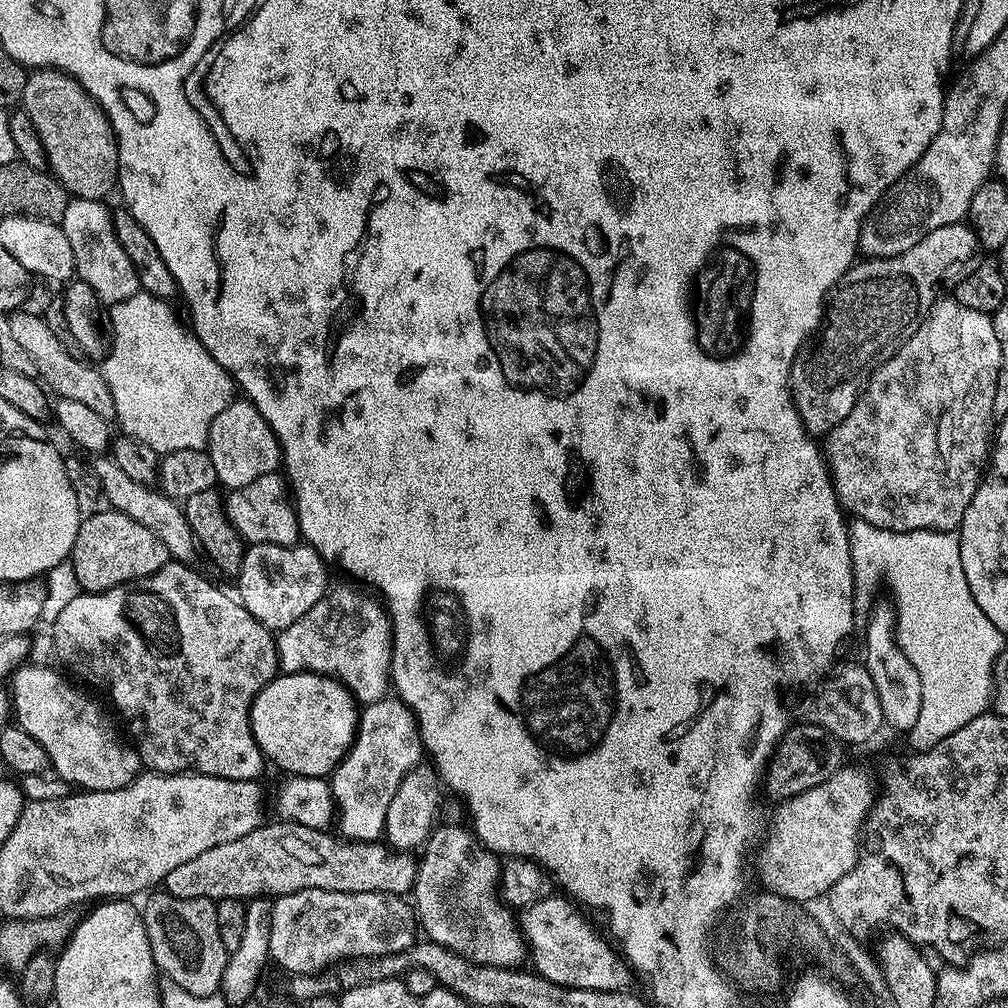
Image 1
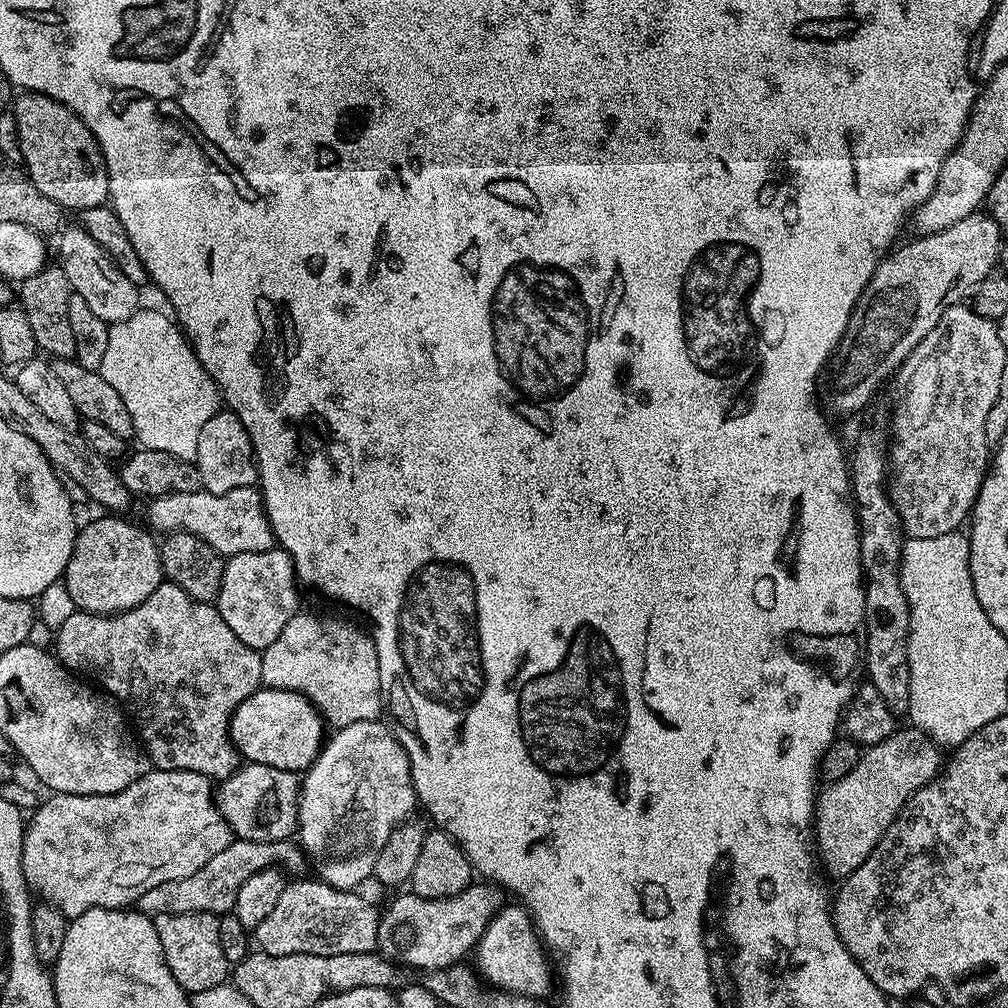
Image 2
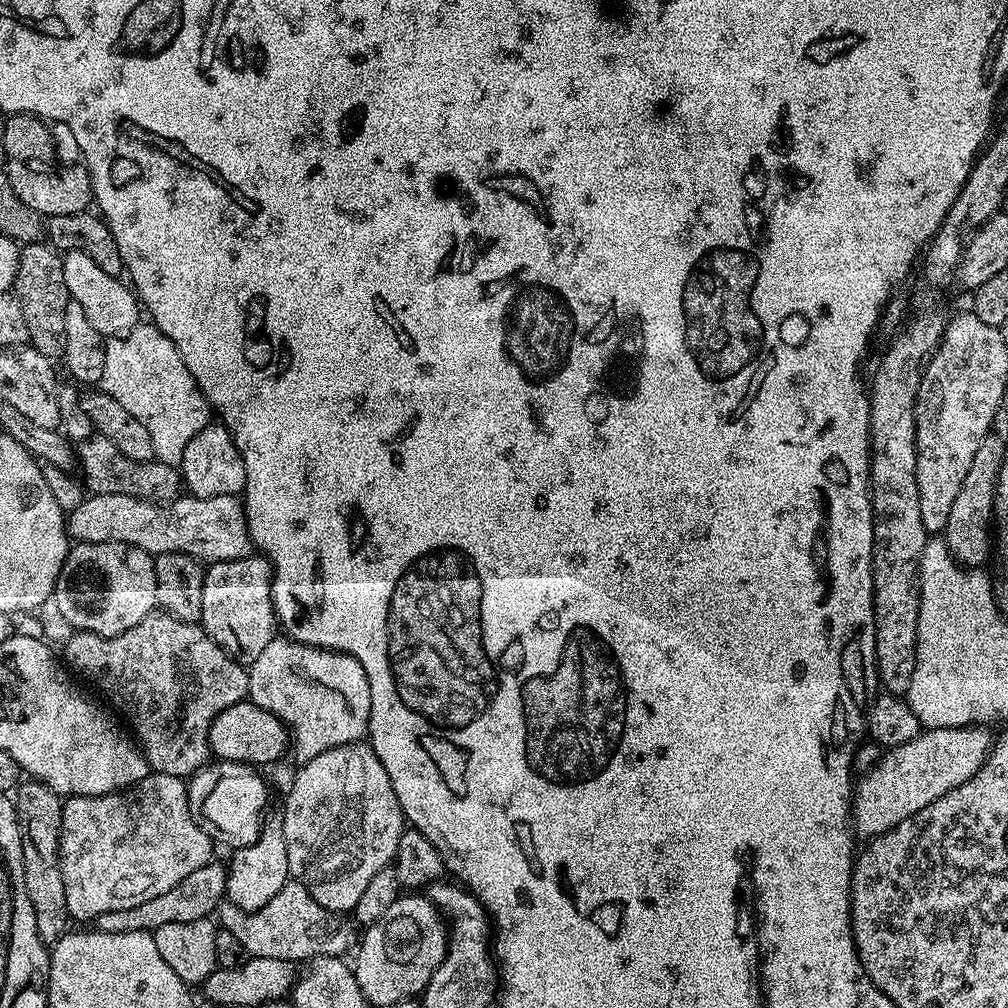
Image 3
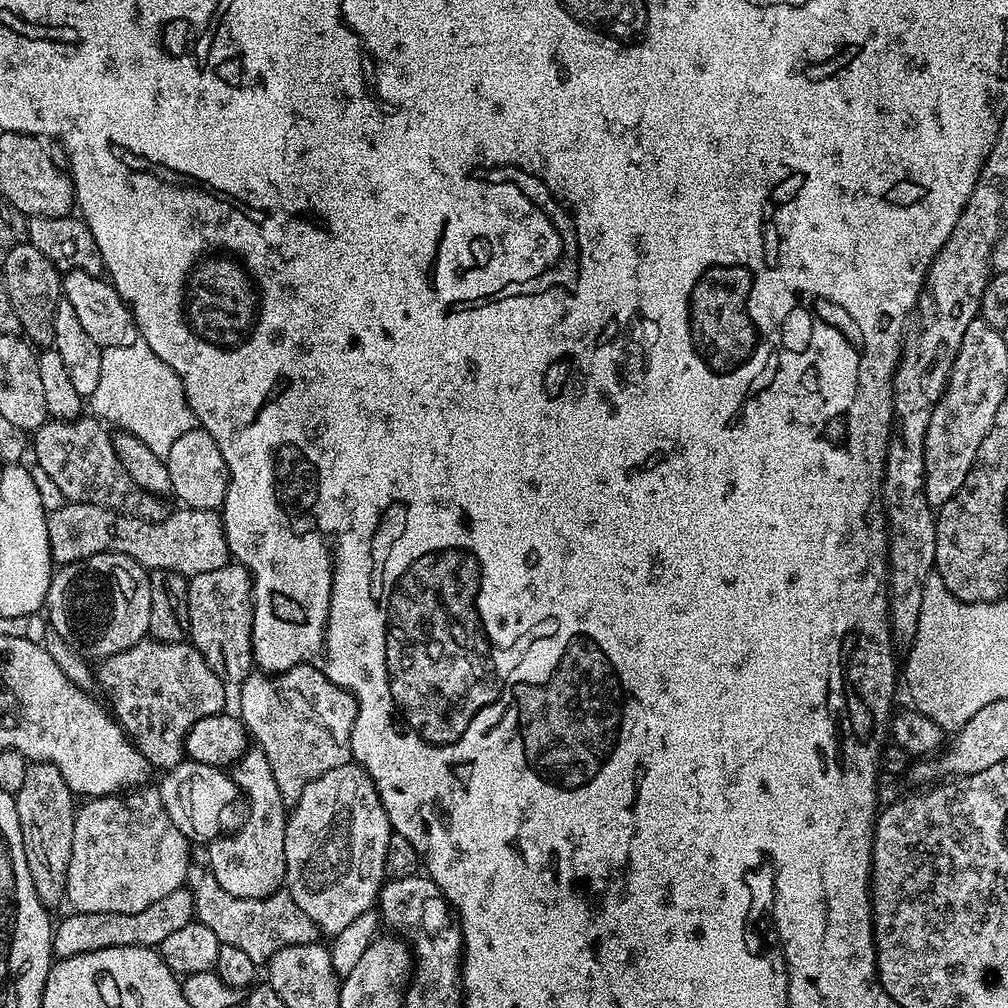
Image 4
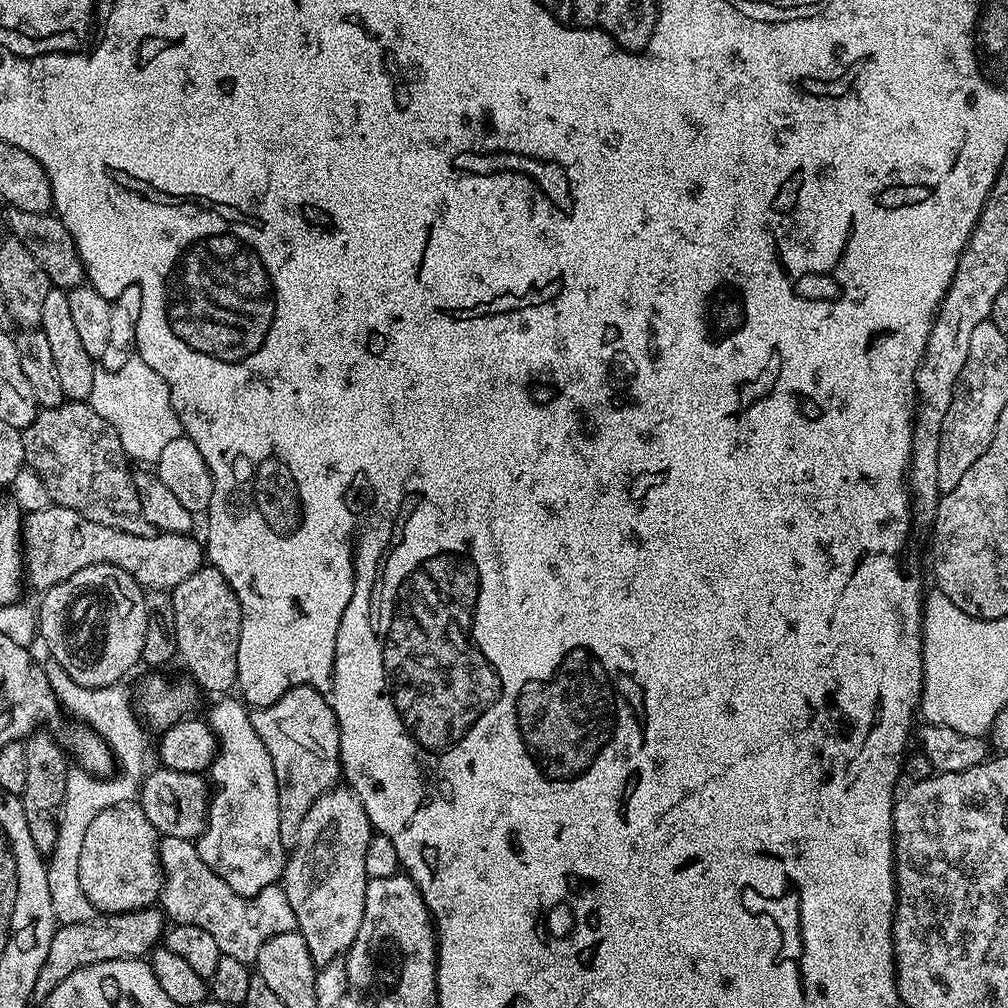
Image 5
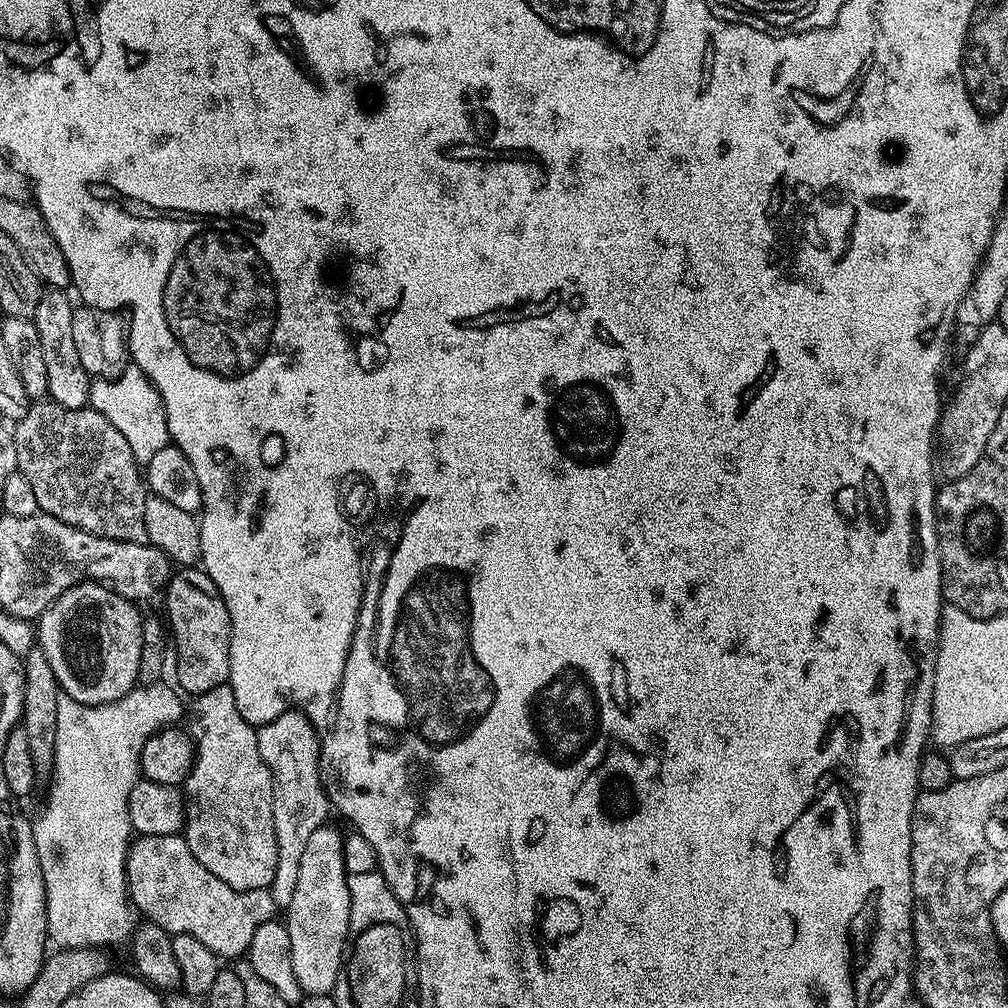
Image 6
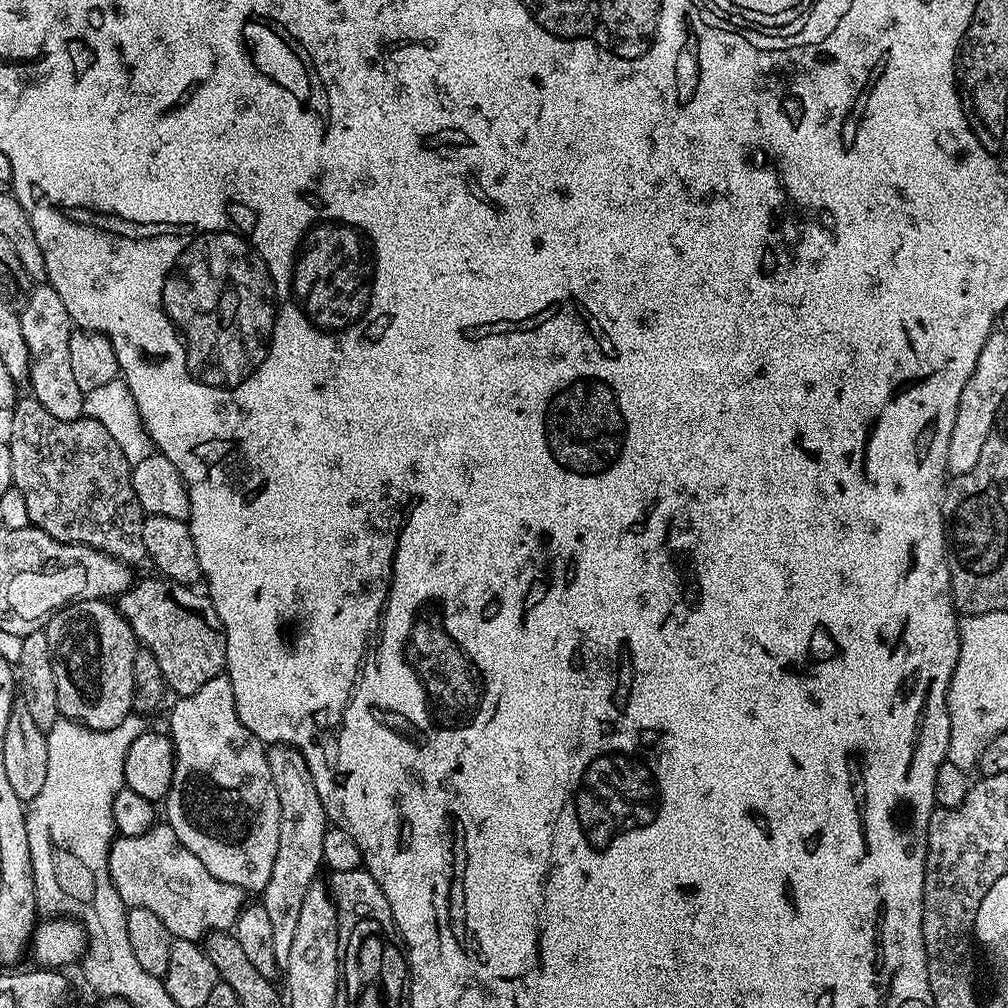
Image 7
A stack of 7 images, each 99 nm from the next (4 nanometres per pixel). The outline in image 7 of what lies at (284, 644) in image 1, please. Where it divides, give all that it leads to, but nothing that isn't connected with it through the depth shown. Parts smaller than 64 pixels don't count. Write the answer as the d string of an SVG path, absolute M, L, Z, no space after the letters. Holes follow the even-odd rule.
M274 744L267 749L268 765L278 790L280 803L280 829L278 830L278 854L274 858L274 870L270 870L270 882L266 882L262 893L262 903L270 918L270 936L274 942L274 958L277 965L287 965L290 945L294 943L294 933L298 931L298 918L302 911L302 898L306 890L317 879L316 871L321 871L322 838L326 838L330 821L314 790L314 778L310 778L310 766L306 758L296 748L286 744Z

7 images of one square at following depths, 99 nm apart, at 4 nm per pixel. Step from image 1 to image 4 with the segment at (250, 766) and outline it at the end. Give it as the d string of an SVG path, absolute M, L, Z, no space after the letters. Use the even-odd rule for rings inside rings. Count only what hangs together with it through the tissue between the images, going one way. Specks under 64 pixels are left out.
M145 638L134 646L99 661L97 668L100 669L95 669L94 680L98 688L100 684L101 690L104 691L103 699L116 707L115 719L132 741L132 745L142 753L153 769L167 770L178 766L186 756L184 739L190 726L194 726L194 722L202 718L215 716L226 708L225 681L206 662L203 652L199 652L190 642L165 644L155 638Z

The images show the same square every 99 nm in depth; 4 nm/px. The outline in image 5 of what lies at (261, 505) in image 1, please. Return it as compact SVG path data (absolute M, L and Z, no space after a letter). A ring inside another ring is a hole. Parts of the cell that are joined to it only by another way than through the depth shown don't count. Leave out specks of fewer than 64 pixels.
M51 506L42 510L34 510L27 513L22 520L22 551L24 554L24 571L29 585L47 590L54 587L58 582L70 578L70 574L78 574L86 566L95 564L113 564L126 574L130 574L140 583L141 588L162 588L171 590L177 588L190 574L194 574L199 568L205 567L206 548L203 543L195 540L195 535L182 532L156 532L150 536L142 534L130 534L118 530L114 526L102 526L102 522L90 522L82 518L69 508Z

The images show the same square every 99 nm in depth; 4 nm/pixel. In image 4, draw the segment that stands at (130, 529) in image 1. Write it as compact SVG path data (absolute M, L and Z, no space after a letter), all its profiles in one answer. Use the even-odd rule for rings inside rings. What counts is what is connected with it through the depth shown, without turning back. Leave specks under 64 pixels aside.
M121 552L94 554L85 560L57 567L52 574L46 601L46 613L52 623L49 624L51 631L58 633L75 652L79 652L89 662L110 658L149 635L151 581L149 569Z

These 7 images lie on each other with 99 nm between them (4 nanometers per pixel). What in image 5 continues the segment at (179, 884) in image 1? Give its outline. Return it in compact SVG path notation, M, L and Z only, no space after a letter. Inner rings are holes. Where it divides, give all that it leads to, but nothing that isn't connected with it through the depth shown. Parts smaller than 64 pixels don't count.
M156 906L137 908L134 912L97 914L77 924L60 924L50 942L50 950L46 950L46 962L42 962L42 970L38 970L32 1000L39 1002L47 998L64 978L70 978L70 974L79 968L98 962L147 957L161 943L165 931L166 917Z

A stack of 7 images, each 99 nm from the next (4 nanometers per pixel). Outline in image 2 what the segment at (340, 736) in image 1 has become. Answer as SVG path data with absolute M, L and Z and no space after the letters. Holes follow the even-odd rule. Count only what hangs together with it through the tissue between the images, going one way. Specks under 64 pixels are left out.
M263 686L241 702L228 723L232 745L247 763L265 764L297 774L303 773L315 762L326 739L324 728L326 721L320 709L307 696L285 688Z

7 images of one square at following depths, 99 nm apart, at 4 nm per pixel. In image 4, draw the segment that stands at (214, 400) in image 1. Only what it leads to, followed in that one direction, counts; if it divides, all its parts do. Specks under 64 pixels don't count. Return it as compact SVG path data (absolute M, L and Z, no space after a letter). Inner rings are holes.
M143 342L103 349L102 378L98 378L90 404L95 419L113 429L129 432L162 458L167 458L170 446L194 426L178 374L174 374L174 370Z

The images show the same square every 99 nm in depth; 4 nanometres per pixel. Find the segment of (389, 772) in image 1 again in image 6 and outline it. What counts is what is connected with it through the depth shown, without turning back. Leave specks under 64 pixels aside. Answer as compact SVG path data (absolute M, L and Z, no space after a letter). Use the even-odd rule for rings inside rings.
M331 826L314 830L310 842L306 842L306 851L302 854L298 883L294 885L294 898L286 909L294 978L298 978L301 993L309 996L329 995L339 985L339 970L343 966L350 932L348 877L344 865L342 832Z

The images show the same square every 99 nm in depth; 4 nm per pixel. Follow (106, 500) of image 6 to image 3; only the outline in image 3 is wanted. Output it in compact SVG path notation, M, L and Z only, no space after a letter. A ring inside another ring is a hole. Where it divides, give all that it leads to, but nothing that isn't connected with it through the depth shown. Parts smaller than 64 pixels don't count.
M93 434L89 440L79 441L78 444L78 468L80 464L80 472L82 484L89 493L95 494L105 492L106 494L130 494L134 498L142 498L143 500L154 500L157 502L167 502L175 500L182 492L182 477L173 465L163 464L158 459L150 460L131 460L126 458L126 454L119 452L105 436Z

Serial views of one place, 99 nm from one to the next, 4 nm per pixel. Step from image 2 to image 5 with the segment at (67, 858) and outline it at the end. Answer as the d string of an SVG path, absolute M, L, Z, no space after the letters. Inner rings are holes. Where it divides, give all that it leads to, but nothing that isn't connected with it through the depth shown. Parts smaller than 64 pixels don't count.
M139 803L119 804L117 808L102 810L90 822L86 838L82 838L82 854L78 858L78 882L82 882L82 894L90 898L97 913L134 912L137 908L155 905L160 898L160 889L164 887L164 870L160 866L161 833L146 818Z

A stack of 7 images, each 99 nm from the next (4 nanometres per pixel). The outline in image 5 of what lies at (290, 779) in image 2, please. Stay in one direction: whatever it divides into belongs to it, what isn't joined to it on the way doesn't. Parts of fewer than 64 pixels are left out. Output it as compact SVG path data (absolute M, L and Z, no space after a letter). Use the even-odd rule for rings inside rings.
M163 766L157 769L157 772L149 771L140 786L140 809L146 818L150 818L157 832L164 836L195 841L204 833L204 825L208 823L209 781L198 772L179 772Z

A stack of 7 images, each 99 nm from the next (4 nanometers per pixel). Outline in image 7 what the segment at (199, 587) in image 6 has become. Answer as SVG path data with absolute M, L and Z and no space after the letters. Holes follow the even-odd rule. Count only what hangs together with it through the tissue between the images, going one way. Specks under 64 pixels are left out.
M167 578L155 579L137 579L132 587L120 593L118 607L137 641L151 648L154 658L158 658L165 685L171 691L173 688L177 697L189 696L225 671L224 627L212 600L203 591L195 592L195 587L174 584Z

